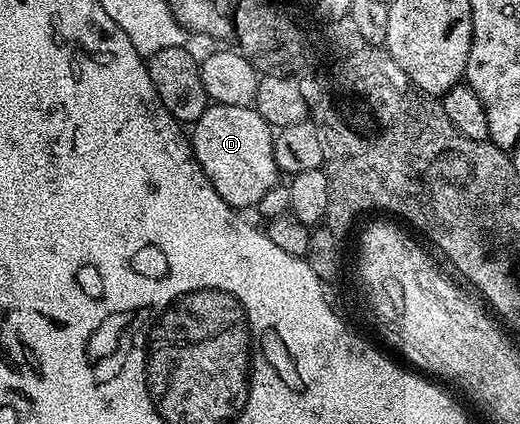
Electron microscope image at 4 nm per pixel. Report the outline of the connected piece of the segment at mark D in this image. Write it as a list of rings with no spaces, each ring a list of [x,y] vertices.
[[[211,104],[200,115],[198,121],[193,122],[192,144],[194,147],[194,159],[200,163],[204,175],[216,187],[220,199],[239,211],[257,206],[258,201],[267,191],[272,191],[274,185],[279,184],[280,170],[276,167],[274,158],[274,133],[272,127],[258,113],[257,109],[245,105],[244,107],[228,107],[227,105]]]

